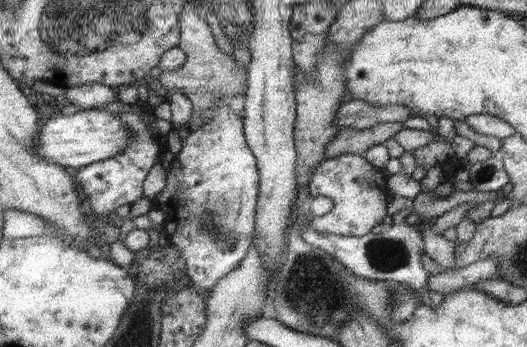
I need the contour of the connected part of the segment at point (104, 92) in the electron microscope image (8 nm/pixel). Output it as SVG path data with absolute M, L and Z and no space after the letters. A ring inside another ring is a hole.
M102 84L66 87L63 96L67 103L82 109L102 108L106 104L118 102L118 93L113 93L110 87Z

